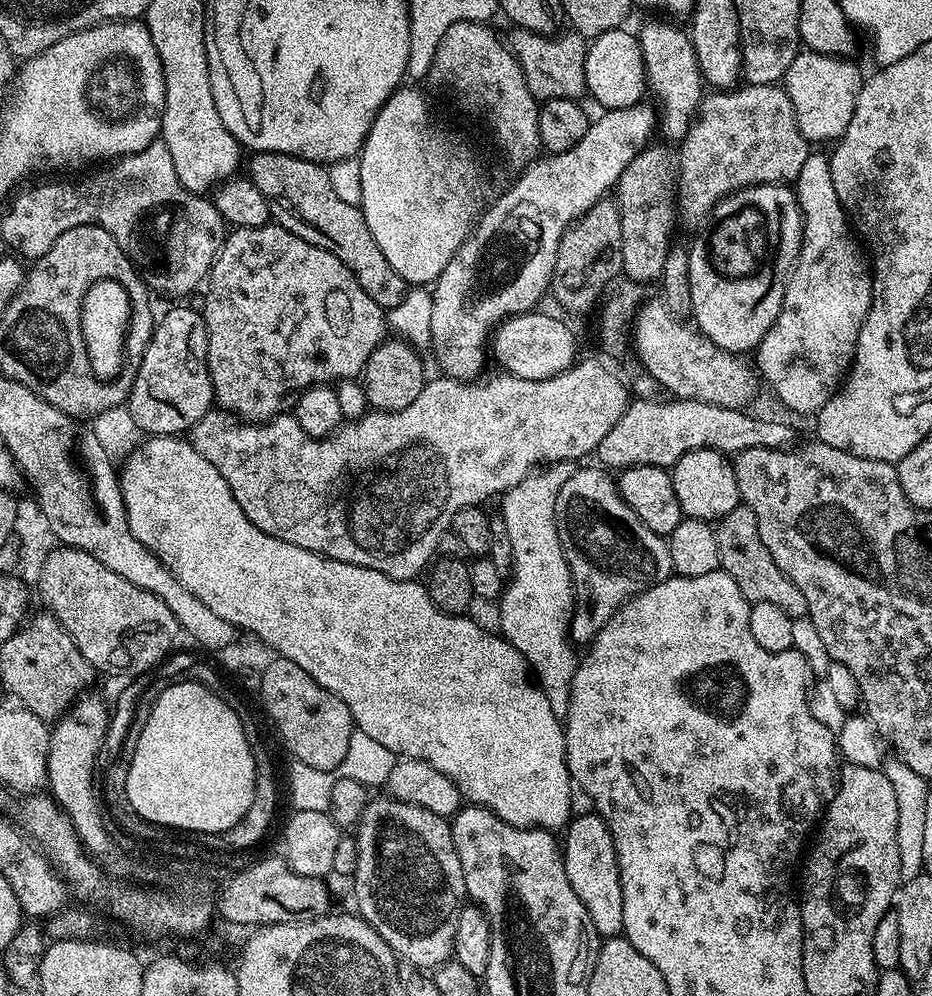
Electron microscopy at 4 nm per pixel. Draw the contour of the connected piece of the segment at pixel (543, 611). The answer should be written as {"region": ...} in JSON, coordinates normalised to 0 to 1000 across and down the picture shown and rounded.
{"region":[[[604,462],[598,466],[587,467],[583,472],[572,473],[556,488],[546,490],[540,495],[535,503],[534,517],[543,524],[543,536],[547,540],[549,549],[549,572],[547,581],[534,603],[536,609],[536,631],[541,642],[547,644],[560,657],[567,667],[574,686],[590,701],[590,713],[602,721],[609,718],[612,705],[612,689],[618,676],[620,655],[612,642],[614,630],[614,607],[616,605],[616,591],[614,577],[605,559],[605,549],[601,546],[601,537],[597,531],[597,517],[594,504],[599,504],[599,492],[607,488],[607,480],[612,480],[619,472],[619,467],[613,462]]]}

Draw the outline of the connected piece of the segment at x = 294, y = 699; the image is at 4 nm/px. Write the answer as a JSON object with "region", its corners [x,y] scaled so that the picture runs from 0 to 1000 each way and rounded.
{"region":[[[296,659],[288,668],[282,668],[278,701],[283,702],[283,711],[296,726],[305,747],[314,755],[317,762],[339,773],[359,775],[371,761],[376,750],[376,739],[380,734],[378,718],[354,693],[350,693],[324,669],[311,665],[305,659]]]}

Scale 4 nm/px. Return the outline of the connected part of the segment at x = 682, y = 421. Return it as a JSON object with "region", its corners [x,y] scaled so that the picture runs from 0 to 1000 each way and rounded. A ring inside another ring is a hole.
{"region":[[[705,400],[679,401],[674,410],[659,424],[659,432],[646,440],[638,457],[649,471],[668,472],[676,468],[706,468],[720,471],[737,454],[750,450],[765,450],[768,454],[789,456],[802,450],[840,450],[849,447],[856,434],[836,425],[808,420],[792,410],[776,410],[748,402]],[[717,401],[717,402],[712,402]]]}

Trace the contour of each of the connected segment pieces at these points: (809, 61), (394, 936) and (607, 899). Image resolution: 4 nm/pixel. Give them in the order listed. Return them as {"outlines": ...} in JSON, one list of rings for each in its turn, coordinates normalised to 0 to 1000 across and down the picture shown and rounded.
{"outlines":[[[[861,50],[848,62],[839,87],[852,106],[856,131],[868,143],[889,141],[896,143],[905,137],[912,118],[916,114],[918,99],[923,93],[925,75],[923,68],[910,58],[898,58]]],[[[415,797],[396,802],[393,813],[388,813],[388,821],[380,832],[380,842],[384,849],[384,869],[376,881],[376,888],[382,895],[381,915],[389,920],[396,930],[418,949],[430,965],[438,965],[445,968],[450,973],[467,974],[485,960],[487,950],[487,938],[491,930],[491,918],[500,907],[498,894],[498,879],[496,878],[496,865],[491,865],[491,857],[487,853],[487,841],[485,840],[485,828],[480,822],[461,813],[453,813],[453,809],[440,809],[440,805],[423,803]]],[[[630,813],[615,818],[607,828],[603,839],[605,872],[607,882],[612,882],[612,890],[616,898],[629,910],[629,918],[633,918],[633,926],[637,926],[637,934],[642,934],[645,942],[666,939],[667,930],[667,886],[663,873],[663,861],[659,853],[659,841],[650,825],[638,814]]]]}

